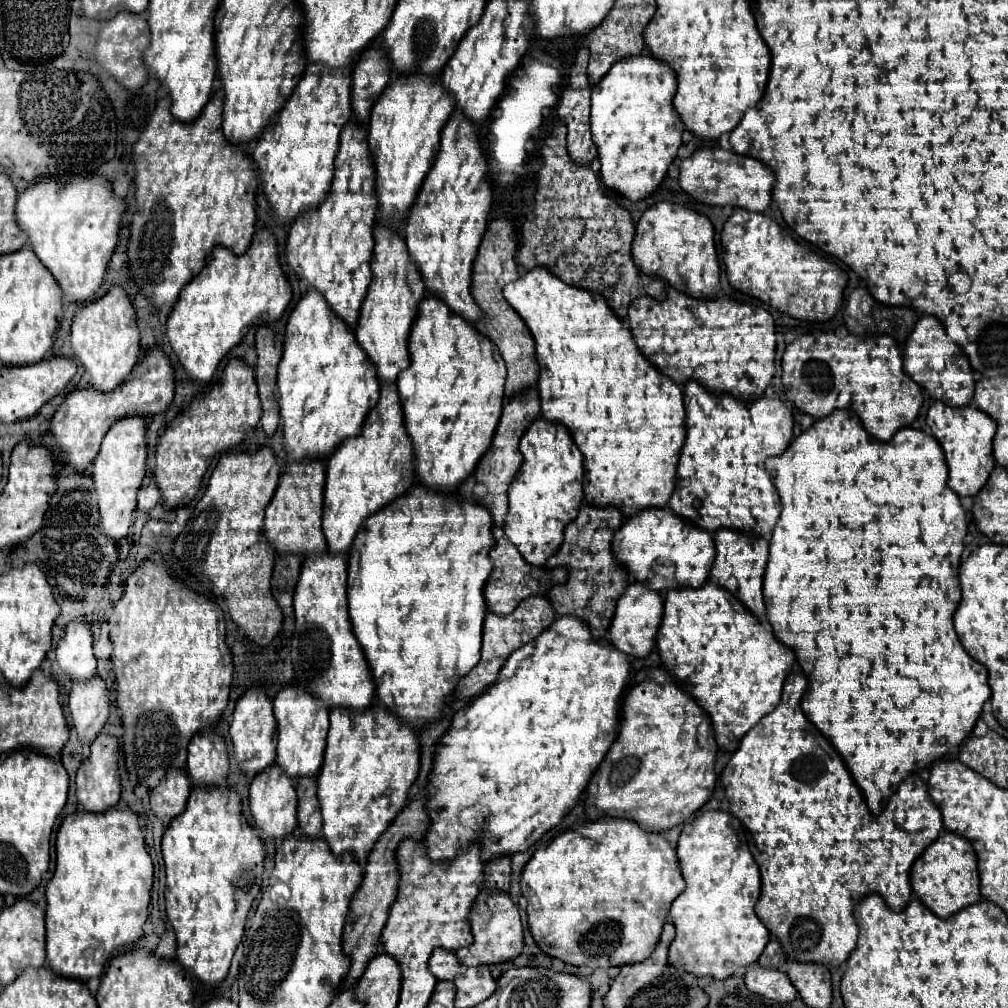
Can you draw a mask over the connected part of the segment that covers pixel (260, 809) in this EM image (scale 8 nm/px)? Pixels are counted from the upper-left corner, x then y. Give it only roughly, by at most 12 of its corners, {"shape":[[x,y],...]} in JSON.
{"shape":[[277,764],[249,786],[261,832],[285,838],[297,828],[293,780]]}

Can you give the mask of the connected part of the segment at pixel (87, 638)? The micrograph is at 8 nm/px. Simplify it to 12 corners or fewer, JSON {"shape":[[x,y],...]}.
{"shape":[[67,624],[57,662],[75,678],[95,676],[91,624]]}

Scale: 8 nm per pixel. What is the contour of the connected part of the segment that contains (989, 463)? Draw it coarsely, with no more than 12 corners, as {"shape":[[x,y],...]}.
{"shape":[[935,402],[927,426],[947,486],[975,496],[995,468],[995,420]]}

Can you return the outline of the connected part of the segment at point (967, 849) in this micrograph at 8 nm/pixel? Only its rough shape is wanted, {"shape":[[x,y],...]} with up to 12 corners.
{"shape":[[943,830],[911,866],[939,918],[979,902],[971,844]]}

